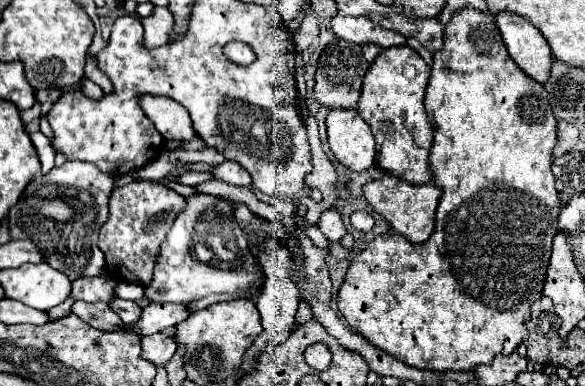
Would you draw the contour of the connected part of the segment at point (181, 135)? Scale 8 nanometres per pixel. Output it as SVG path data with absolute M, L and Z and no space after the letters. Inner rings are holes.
M147 94L139 98L139 106L145 112L145 116L155 124L163 138L181 142L189 142L195 138L189 112L179 102L173 102L167 96Z

